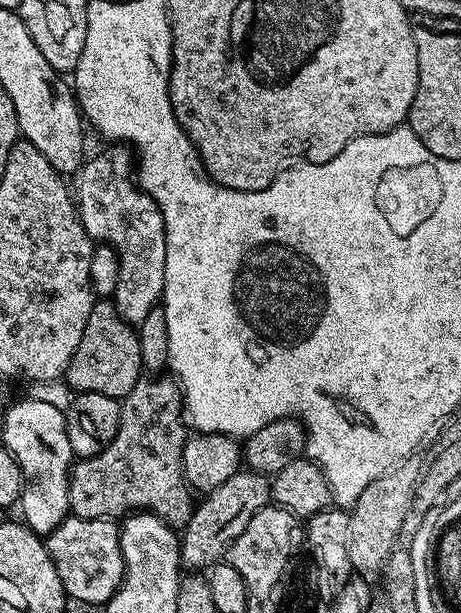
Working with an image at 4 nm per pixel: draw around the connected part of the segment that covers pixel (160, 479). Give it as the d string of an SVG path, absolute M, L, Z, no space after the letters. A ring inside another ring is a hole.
M163 378L140 379L139 383L133 386L131 393L122 397L121 407L119 409L119 429L113 438L113 442L109 442L109 446L105 446L105 450L101 450L101 454L97 454L96 456L84 456L74 461L71 470L71 481L69 482L69 500L71 502L70 515L80 516L86 520L101 520L104 518L119 518L124 514L142 510L144 512L152 512L157 518L161 518L166 524L170 524L171 527L176 530L182 529L189 522L189 518L196 510L197 500L187 481L183 479L183 447L189 435L189 428L185 423L183 394L178 383L176 383L174 379L159 379Z

